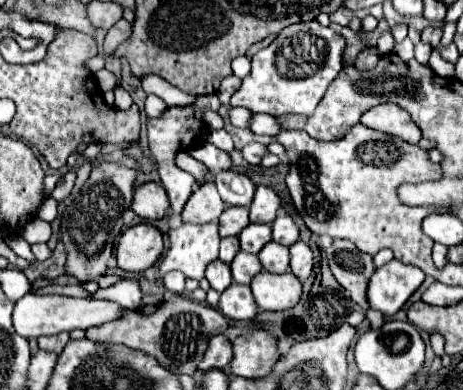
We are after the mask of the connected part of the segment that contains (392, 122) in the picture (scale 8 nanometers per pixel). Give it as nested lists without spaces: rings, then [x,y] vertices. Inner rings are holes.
[[[379,104],[367,110],[361,116],[361,124],[379,130],[383,134],[391,134],[393,138],[405,138],[405,142],[411,144],[417,144],[421,140],[421,132],[417,124],[397,104]]]

